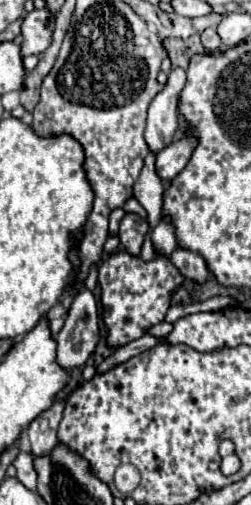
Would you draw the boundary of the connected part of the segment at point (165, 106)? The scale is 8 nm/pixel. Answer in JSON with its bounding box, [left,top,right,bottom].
[145,69,185,153]

